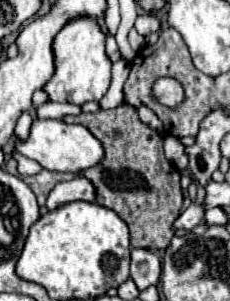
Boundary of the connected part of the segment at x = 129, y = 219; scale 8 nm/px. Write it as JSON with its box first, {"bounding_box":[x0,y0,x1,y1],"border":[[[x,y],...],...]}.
{"bounding_box":[64,104,182,252],"border":[[[128,104],[114,110],[100,110],[96,114],[80,114],[72,120],[66,116],[64,122],[86,126],[104,144],[104,162],[80,174],[90,178],[96,186],[98,204],[114,210],[128,224],[132,248],[146,248],[152,252],[166,250],[174,236],[172,220],[180,214],[182,192],[180,174],[164,156],[162,136],[140,122],[136,108]]]}

